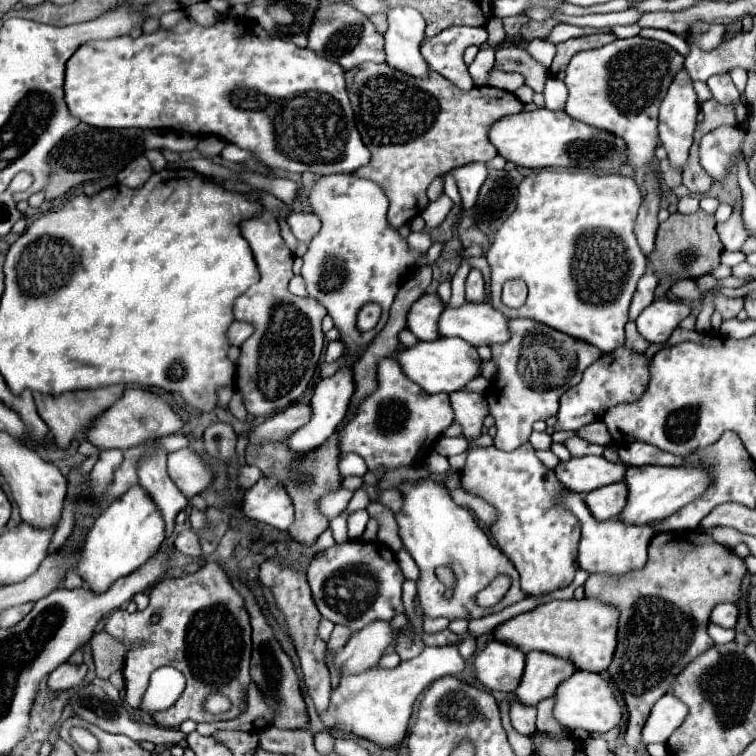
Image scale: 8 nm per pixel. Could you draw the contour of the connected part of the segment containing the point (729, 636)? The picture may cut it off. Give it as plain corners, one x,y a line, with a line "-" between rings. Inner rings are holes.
709,624
709,636
713,638
713,642
719,646
719,644
727,644
735,638
735,630
725,630
721,626
713,626

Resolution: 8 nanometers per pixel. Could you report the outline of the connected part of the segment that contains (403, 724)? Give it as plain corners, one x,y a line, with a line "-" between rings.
449,644
449,646
437,646
437,648
425,648
417,658
413,660
407,660
407,662
401,662
397,668
391,668
391,670
383,670
383,668
373,668
373,670
367,670
365,674
359,674
359,676
349,676
349,678
341,678
339,686
333,690
331,694
331,704
327,708
327,712
319,714
325,728
327,730
337,730
337,732
351,732
351,734
357,734
357,736
363,736
363,738
369,738
373,740
375,744
379,746
399,746
405,738
405,732
407,732
407,724
409,724
409,718
411,718
411,712
413,712
413,704
417,700
417,696
431,684
435,682
437,678
441,676
455,676
459,674
461,670
465,668
465,660
461,658
459,650
457,650
457,644

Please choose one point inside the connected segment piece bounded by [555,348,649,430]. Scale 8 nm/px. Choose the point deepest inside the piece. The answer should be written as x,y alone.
621,376

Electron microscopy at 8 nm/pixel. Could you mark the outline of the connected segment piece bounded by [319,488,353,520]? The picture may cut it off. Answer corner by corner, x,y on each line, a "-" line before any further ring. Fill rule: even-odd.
341,488
341,490
337,490
337,492
329,492
325,498
321,498
319,508
321,508
321,512
331,520
331,518
339,516
339,514
347,508
351,496
353,496
353,492
351,492
351,490
345,490
345,488

